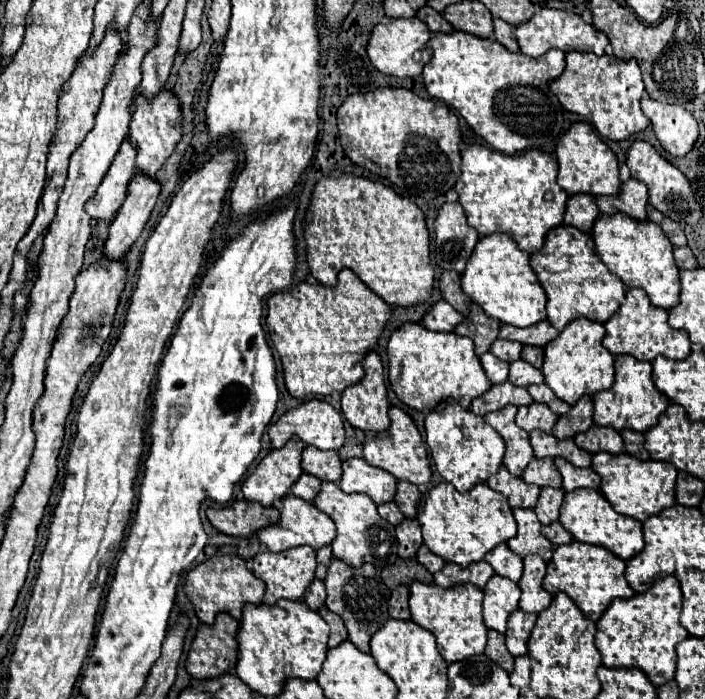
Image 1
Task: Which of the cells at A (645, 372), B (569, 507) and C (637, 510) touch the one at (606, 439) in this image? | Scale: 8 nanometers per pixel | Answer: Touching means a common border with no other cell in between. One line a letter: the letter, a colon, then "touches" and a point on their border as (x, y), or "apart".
A: touches (608, 426)
B: apart
C: touches (607, 453)

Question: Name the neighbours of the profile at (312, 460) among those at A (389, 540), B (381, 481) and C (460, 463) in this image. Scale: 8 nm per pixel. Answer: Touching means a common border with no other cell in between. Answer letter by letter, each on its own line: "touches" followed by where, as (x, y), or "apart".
A: touches (328, 481)
B: touches (341, 472)
C: apart

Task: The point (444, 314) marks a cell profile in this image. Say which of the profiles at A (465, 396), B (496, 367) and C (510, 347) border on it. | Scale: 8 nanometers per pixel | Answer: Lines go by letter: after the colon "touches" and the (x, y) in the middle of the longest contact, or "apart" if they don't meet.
A: touches (433, 330)
B: apart
C: apart

